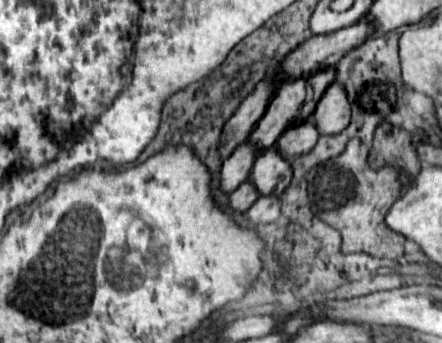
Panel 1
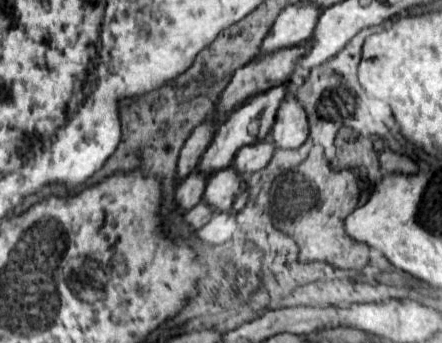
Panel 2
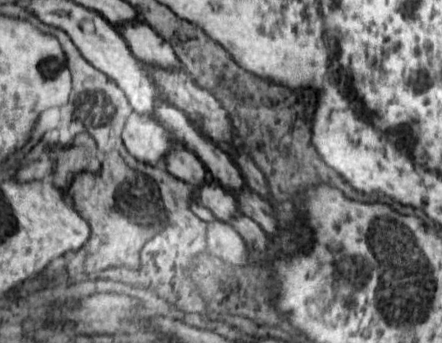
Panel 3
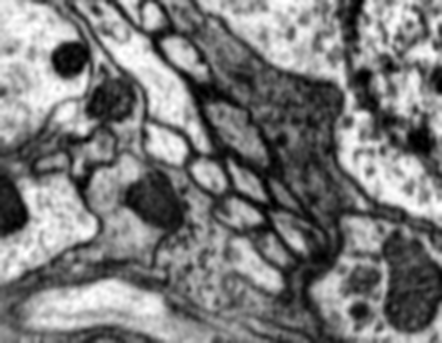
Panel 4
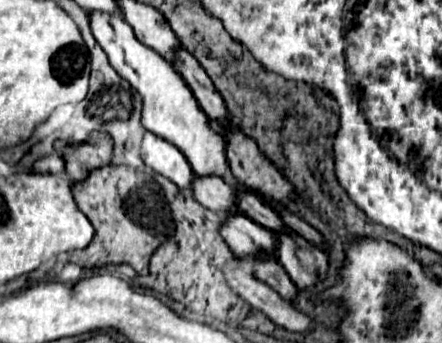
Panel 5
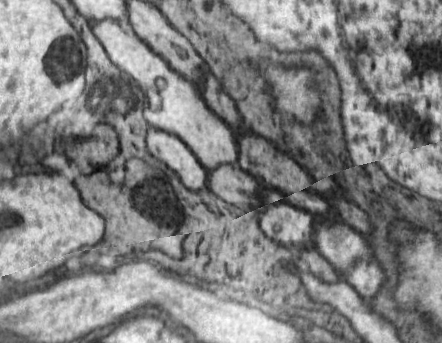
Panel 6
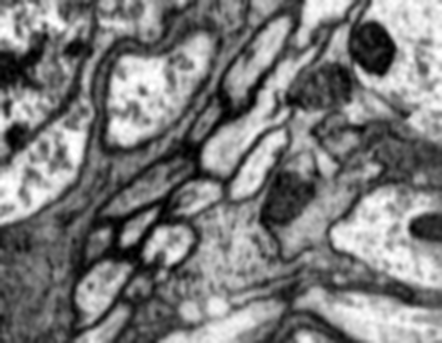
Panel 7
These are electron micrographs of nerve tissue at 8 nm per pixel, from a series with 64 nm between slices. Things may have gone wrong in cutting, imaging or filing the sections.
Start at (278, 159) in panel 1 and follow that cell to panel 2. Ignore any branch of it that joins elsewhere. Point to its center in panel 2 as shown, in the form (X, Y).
(226, 193)

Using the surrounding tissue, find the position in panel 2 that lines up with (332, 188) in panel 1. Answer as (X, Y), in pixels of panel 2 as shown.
(297, 196)

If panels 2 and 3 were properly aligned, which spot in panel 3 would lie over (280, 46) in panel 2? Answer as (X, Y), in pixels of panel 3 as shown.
(143, 50)

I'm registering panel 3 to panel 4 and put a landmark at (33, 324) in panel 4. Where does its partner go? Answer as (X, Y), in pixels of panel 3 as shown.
(27, 333)

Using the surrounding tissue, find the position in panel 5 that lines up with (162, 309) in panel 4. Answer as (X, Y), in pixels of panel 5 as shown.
(151, 316)

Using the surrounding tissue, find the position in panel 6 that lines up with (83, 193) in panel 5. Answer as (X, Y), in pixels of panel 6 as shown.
(88, 188)

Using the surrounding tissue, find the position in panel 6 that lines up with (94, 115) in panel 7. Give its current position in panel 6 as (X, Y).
(347, 111)

